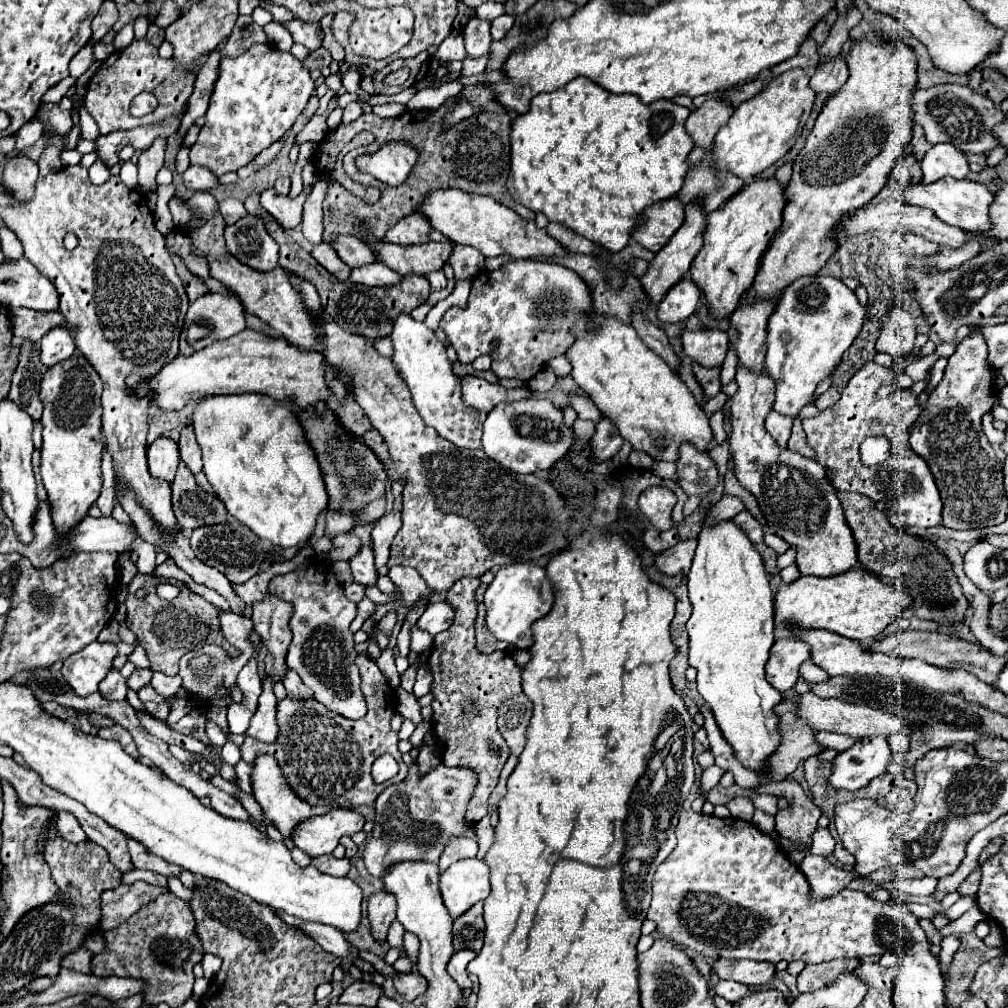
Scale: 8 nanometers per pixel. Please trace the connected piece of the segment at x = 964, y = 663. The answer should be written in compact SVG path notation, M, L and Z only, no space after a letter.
M895 632L893 636L873 642L869 646L875 652L883 652L883 654L891 654L895 658L921 658L933 666L943 666L943 668L963 668L971 674L975 674L979 680L987 682L987 684L995 684L995 678L999 674L999 668L1005 666L1005 658L997 658L991 652L987 652L981 646L969 644L965 640L957 640L953 636L945 636L945 634L935 634L935 632Z

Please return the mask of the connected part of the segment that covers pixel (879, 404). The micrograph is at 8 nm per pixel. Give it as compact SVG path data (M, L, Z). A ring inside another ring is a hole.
M865 362L843 388L839 402L825 408L815 418L805 418L803 428L807 434L807 444L815 450L815 460L827 468L829 482L833 488L837 488L837 492L859 492L875 502L885 500L893 512L905 516L907 526L931 528L941 524L943 502L927 462L923 462L923 458L917 456L909 446L909 428L921 412L917 394L907 388L891 392L885 396L885 400L877 396L879 388L891 386L895 378L897 374L891 368ZM867 436L887 436L891 440L893 456L885 466L885 472L883 466L879 472L861 466L859 444Z

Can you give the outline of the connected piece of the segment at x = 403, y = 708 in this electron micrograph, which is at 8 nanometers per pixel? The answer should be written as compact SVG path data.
M401 687L395 690L397 696L397 711L402 715L410 719L415 725L418 725L422 721L420 712L420 706L418 699L413 693L407 693Z

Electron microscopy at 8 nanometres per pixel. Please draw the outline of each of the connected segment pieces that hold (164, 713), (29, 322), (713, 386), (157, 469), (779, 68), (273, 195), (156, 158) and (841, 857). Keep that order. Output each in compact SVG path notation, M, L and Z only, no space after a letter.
M147 702L145 708L147 708L155 718L165 720L165 718L169 716L169 706L167 706L167 702L161 702L161 704L157 704L157 702Z
M17 308L13 310L11 320L13 320L13 334L21 338L31 338L31 340L41 340L47 330L59 324L65 324L63 314L59 310L39 312L29 308Z
M693 364L693 372L695 372L699 384L703 386L705 398L713 398L721 392L721 380L719 380L721 368L705 368L701 364Z
M157 438L149 450L147 450L147 462L149 462L149 470L151 476L159 476L167 482L171 482L171 478L175 476L177 464L179 464L179 446L173 438Z
M807 38L807 40L803 42L799 54L793 56L793 58L789 58L789 60L785 60L785 62L781 62L781 64L777 64L777 66L773 66L773 68L769 70L769 76L771 76L771 78L777 78L777 76L781 76L783 72L789 72L789 70L793 70L793 68L809 68L809 70L811 70L811 68L815 68L817 64L819 64L817 44L815 44L813 38Z
M273 188L261 192L261 206L283 226L283 228L291 228L297 226L301 222L301 212L303 212L303 204L307 200L307 194L301 192L297 198L289 198L289 196L281 196L277 194Z
M159 138L155 140L155 144L141 152L139 160L137 160L137 168L139 168L139 184L143 188L147 188L149 192L155 192L157 190L157 182L155 182L155 176L157 172L163 168L163 152L165 152L165 138Z
M835 838L835 842L837 842L837 846L835 846L835 850L833 850L833 856L841 862L841 864L847 864L847 866L853 866L855 864L855 856L853 854L849 854L843 846L841 846L841 842Z

